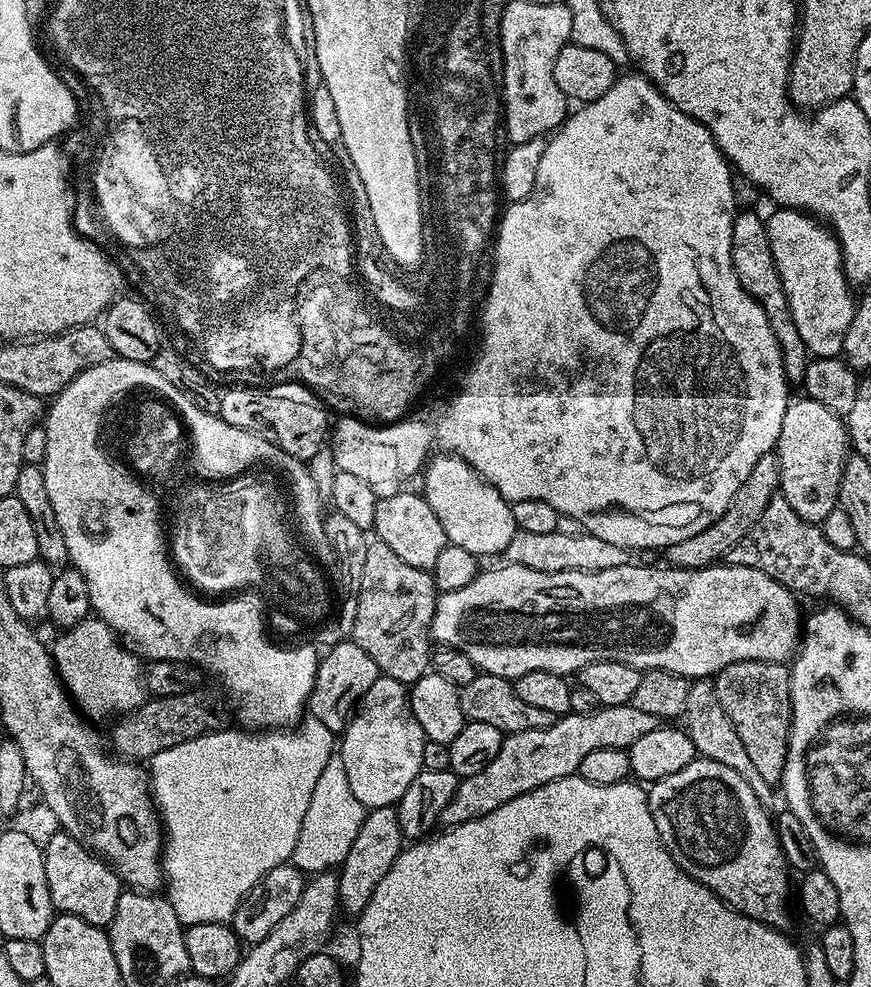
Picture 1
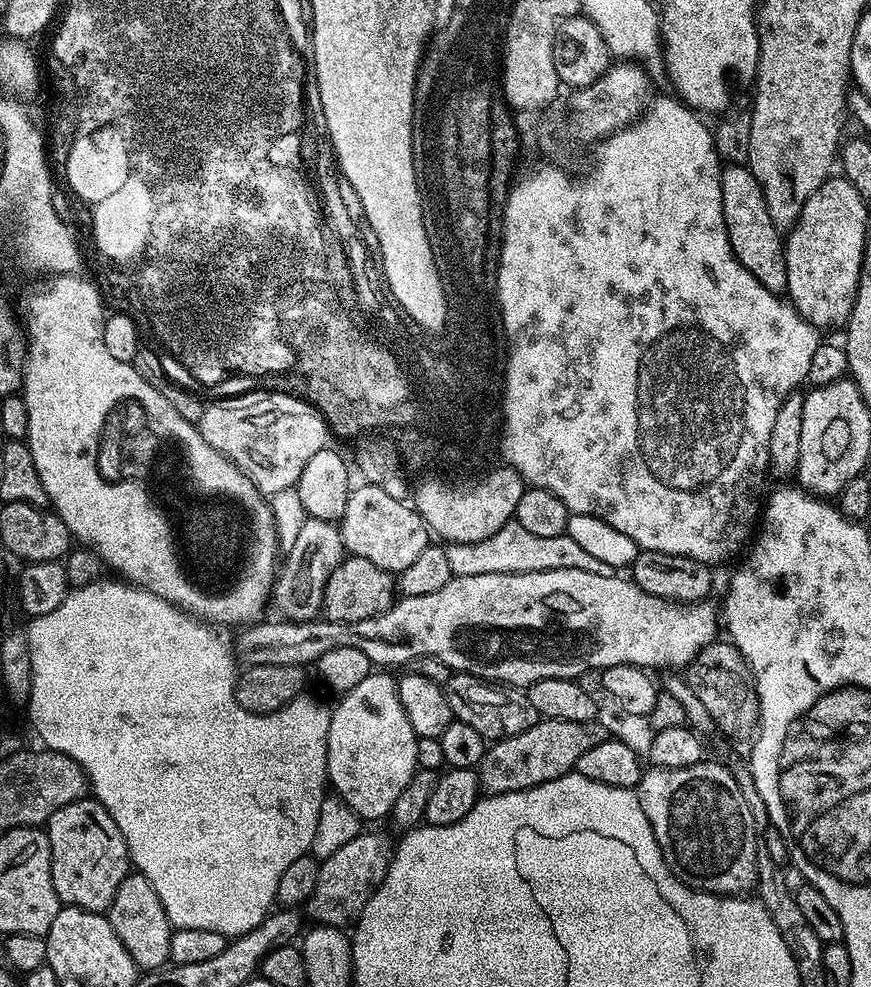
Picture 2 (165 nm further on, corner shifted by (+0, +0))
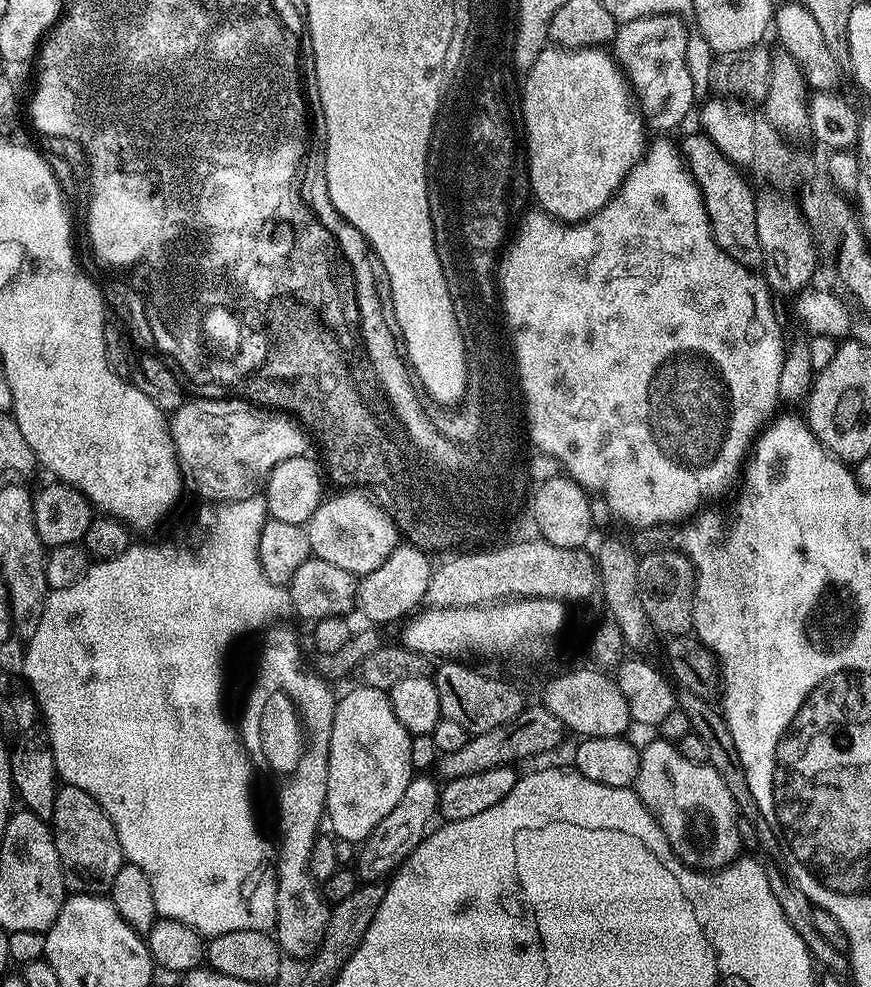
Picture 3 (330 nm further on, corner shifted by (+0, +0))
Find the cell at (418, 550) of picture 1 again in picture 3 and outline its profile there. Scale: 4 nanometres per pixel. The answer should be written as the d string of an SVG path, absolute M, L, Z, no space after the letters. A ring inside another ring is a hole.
M344 490L339 494L341 496L329 495L321 500L307 522L312 556L359 578L370 574L370 570L378 570L401 543L402 536L395 521L375 499L367 500L364 497L367 495L360 490Z

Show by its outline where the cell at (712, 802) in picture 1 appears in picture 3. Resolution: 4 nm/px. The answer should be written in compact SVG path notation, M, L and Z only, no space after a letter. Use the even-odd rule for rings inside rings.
M655 738L648 745L640 748L640 769L634 790L640 795L641 802L652 811L652 817L662 826L674 854L692 868L715 870L732 863L741 855L740 828L736 825L738 813L734 798L730 798L730 790L726 790L726 782L714 770L711 764L690 762L680 753L673 741Z

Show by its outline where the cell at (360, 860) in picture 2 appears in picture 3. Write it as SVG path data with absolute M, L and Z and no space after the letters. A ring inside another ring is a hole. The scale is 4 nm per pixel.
M413 775L410 786L406 786L406 794L402 794L402 802L374 826L374 830L368 835L367 840L363 841L358 848L358 873L359 879L364 882L380 882L385 878L391 877L396 869L403 864L404 859L415 850L424 837L430 831L432 819L437 819L440 807L439 783L435 784L431 780L431 775Z

